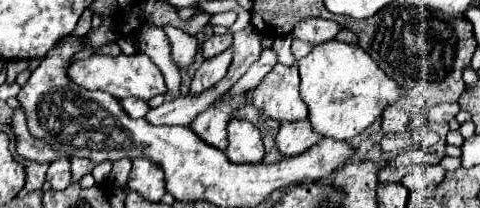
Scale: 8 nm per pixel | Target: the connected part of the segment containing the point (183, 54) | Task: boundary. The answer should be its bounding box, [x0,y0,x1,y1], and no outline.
[163,25,197,67]

